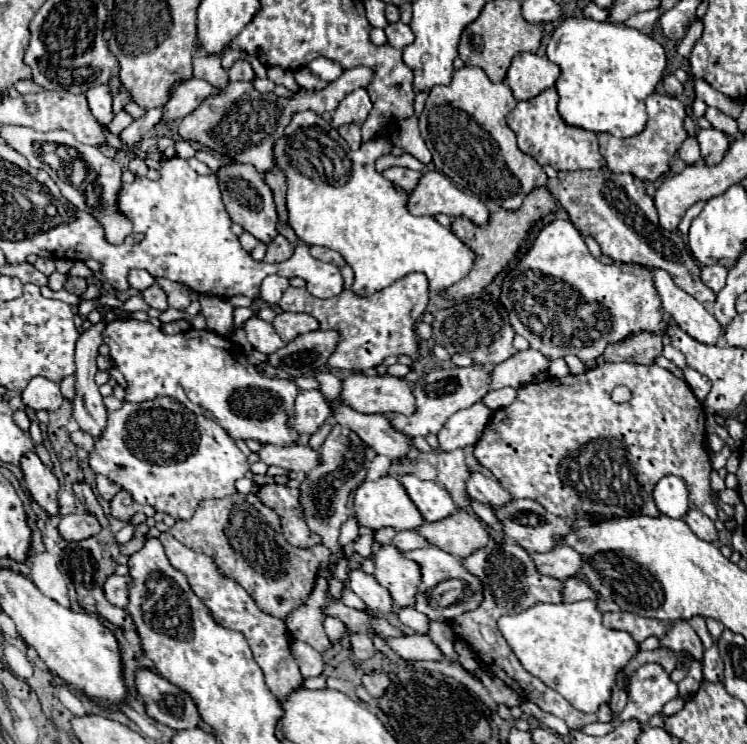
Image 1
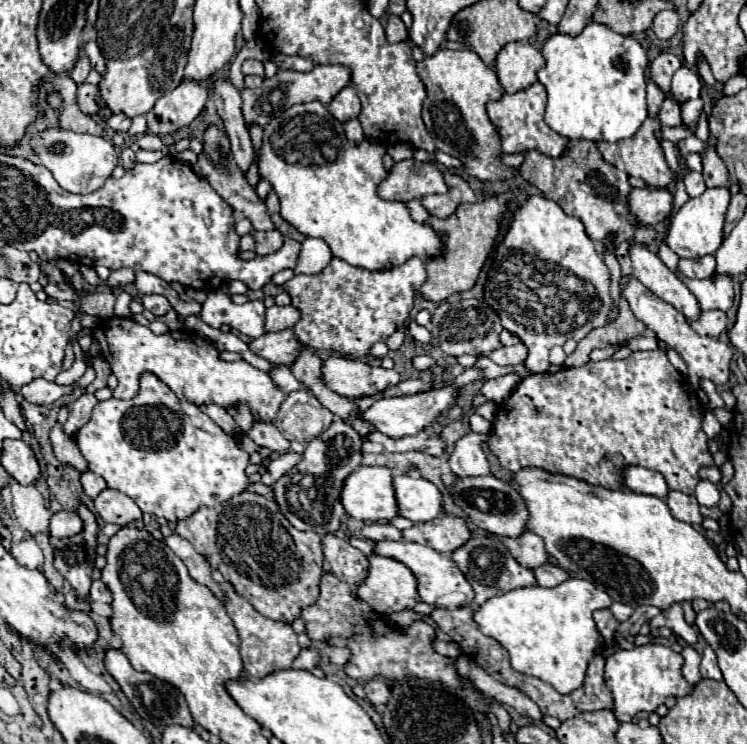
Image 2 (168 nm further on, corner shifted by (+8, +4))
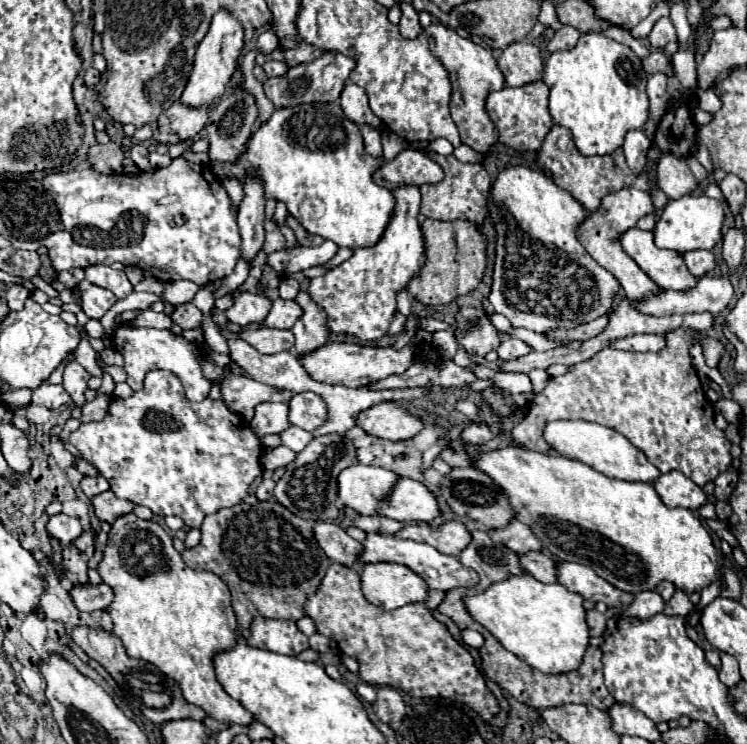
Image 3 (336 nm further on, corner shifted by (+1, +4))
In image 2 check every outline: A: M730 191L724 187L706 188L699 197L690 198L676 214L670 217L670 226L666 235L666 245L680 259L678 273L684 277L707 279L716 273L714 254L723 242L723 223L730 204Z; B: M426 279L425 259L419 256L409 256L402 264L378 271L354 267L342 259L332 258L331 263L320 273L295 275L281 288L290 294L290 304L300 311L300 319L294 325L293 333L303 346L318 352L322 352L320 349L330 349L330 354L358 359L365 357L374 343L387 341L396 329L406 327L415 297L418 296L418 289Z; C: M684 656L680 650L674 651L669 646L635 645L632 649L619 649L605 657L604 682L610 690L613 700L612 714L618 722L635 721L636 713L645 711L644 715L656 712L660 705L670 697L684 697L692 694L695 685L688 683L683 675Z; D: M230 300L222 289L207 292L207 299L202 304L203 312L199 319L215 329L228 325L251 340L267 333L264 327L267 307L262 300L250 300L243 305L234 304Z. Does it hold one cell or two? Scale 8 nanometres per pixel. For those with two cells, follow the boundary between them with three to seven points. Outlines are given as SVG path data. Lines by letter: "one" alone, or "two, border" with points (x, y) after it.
A: two, border (713, 255), (704, 254), (697, 258), (680, 258)
B: one
C: one
D: one

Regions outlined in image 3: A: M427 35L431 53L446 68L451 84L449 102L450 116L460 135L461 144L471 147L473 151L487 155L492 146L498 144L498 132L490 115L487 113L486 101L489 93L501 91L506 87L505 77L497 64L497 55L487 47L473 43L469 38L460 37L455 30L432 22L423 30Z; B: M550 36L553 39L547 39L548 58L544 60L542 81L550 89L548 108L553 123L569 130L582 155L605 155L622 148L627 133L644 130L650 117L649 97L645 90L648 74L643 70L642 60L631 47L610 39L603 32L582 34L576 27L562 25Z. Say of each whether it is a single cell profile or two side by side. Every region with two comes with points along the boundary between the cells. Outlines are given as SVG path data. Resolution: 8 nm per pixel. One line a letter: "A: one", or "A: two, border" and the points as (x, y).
A: one
B: two, border (582, 34), (572, 47), (553, 50), (548, 54)

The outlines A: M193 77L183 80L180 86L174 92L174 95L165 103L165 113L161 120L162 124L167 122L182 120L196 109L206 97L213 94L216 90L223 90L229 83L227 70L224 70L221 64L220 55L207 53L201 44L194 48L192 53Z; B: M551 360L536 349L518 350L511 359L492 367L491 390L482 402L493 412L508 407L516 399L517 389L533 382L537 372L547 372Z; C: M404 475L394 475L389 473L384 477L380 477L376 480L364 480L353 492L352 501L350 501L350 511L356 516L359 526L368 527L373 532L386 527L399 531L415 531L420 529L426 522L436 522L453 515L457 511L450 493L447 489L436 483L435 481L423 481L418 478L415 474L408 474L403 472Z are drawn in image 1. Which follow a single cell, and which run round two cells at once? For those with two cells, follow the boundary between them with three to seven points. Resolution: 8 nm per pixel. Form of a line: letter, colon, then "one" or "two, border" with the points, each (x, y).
A: two, border (193, 76), (208, 80), (217, 89)
B: two, border (490, 390), (496, 390), (504, 386), (512, 386), (516, 390)
C: two, border (398, 476), (397, 480), (426, 521)

